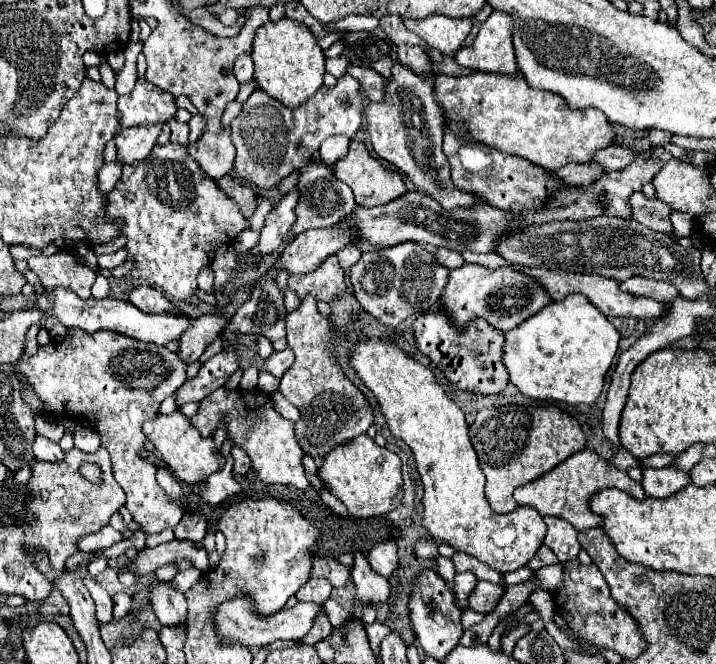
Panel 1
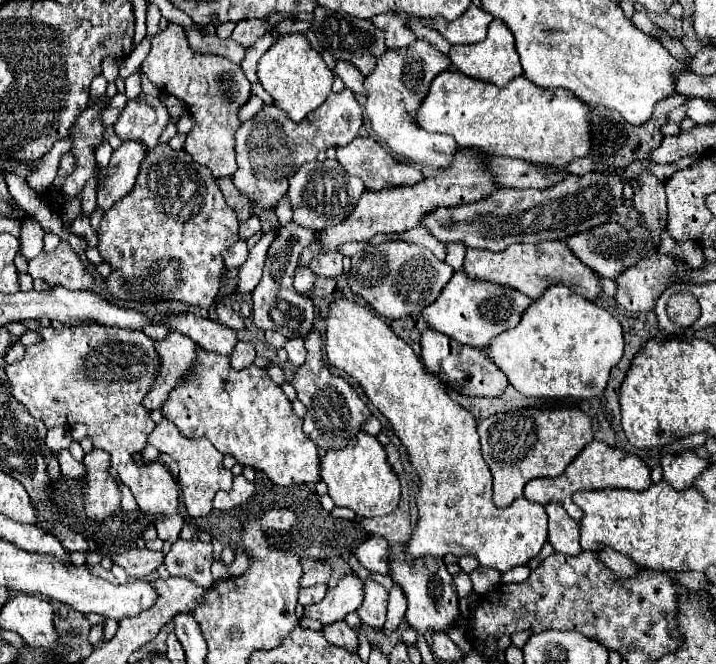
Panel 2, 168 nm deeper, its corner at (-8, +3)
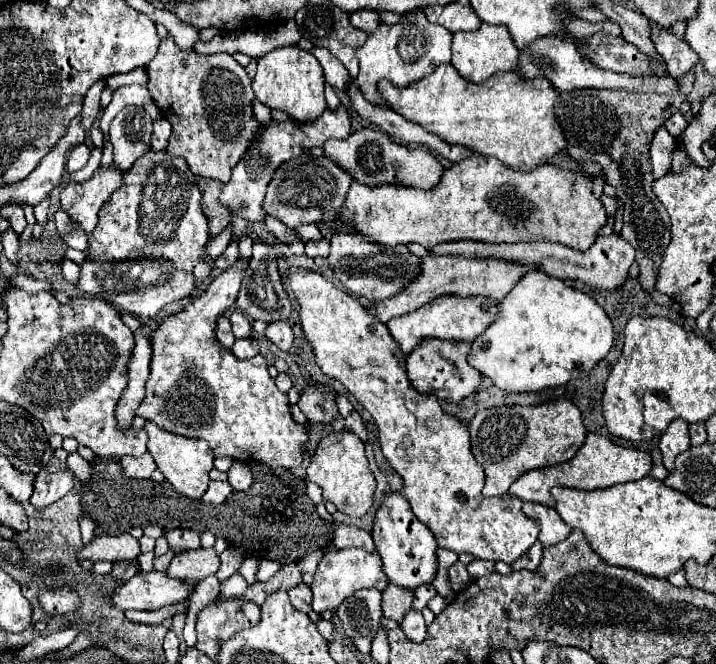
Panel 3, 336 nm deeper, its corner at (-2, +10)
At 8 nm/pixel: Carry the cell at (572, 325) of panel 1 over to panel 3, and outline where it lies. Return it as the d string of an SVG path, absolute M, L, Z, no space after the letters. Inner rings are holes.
M540 270L528 272L502 300L500 316L474 342L468 364L490 378L498 388L508 392L538 392L544 388L564 386L570 380L588 376L590 370L610 352L614 344L614 328L606 312L588 294L570 288L560 278L552 278Z

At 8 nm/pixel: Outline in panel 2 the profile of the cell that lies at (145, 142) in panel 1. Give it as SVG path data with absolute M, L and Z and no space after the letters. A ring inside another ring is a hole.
M138 141L122 143L120 149L112 153L106 167L106 177L100 181L96 191L96 209L106 213L118 199L122 199L134 187L138 165L146 155L146 147Z

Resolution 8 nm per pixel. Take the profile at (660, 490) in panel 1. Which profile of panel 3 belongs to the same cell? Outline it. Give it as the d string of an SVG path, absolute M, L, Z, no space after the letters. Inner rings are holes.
M674 420L668 430L660 438L660 452L664 458L664 466L668 472L672 472L674 458L690 448L690 436L688 436L688 422Z

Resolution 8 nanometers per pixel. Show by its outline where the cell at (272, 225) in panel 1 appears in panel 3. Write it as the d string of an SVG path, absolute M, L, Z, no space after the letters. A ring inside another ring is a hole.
M238 258L234 266L220 272L202 296L194 298L184 310L160 324L152 334L152 364L150 378L146 382L146 398L136 410L136 416L156 422L166 432L176 432L188 438L202 438L214 450L214 456L230 456L240 462L262 462L270 468L298 468L304 462L302 448L308 446L308 428L294 422L290 416L288 394L280 392L268 374L268 362L262 354L250 360L236 360L230 350L226 350L216 340L216 318L236 304L236 294L240 292L240 278L248 260Z

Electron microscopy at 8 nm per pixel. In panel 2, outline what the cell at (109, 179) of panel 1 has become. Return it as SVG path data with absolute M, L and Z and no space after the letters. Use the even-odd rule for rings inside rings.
M102 141L102 145L98 145L96 147L96 161L100 163L100 169L104 171L106 169L106 165L108 165L108 161L110 161L110 155L112 155L112 147L106 143L106 141Z

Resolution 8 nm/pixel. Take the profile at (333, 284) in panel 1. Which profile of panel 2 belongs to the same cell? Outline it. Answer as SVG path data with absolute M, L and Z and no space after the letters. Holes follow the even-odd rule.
M332 251L332 253L320 253L316 255L312 261L310 261L310 267L316 275L324 275L324 277L338 277L342 275L342 265L340 265L340 259L342 255L338 251Z

